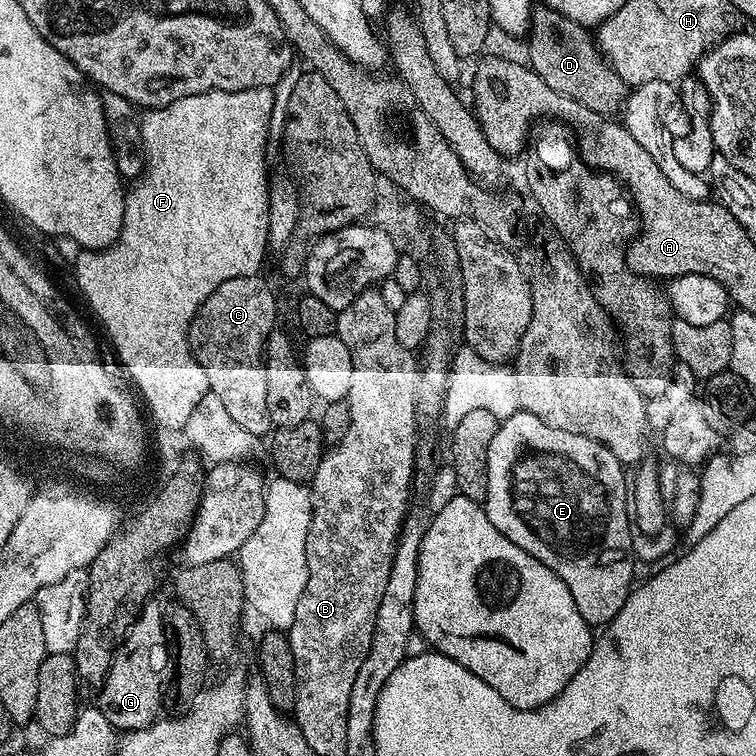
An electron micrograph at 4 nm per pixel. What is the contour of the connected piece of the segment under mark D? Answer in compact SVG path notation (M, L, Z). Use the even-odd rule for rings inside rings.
M536 6L532 9L532 22L528 26L528 57L526 63L533 68L550 86L550 90L558 90L566 98L574 98L582 106L601 114L612 114L625 103L626 85L622 78L598 54L598 48L591 39L584 40L585 29L568 20L558 10Z

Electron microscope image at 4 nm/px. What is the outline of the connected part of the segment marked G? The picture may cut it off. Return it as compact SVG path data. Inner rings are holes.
M149 602L140 617L128 627L112 657L106 682L98 697L100 713L112 727L125 733L148 728L161 715L160 691L164 688L164 671L170 668L170 649L164 633L164 609Z

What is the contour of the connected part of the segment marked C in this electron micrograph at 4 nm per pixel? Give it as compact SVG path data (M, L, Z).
M254 275L230 278L230 282L222 282L222 286L218 286L218 290L214 290L214 294L210 294L210 298L206 298L206 302L202 302L202 306L196 311L196 317L188 328L188 347L202 366L202 370L206 370L210 391L222 398L226 410L230 412L234 421L250 434L264 438L274 428L270 410L266 410L264 343L272 333L272 329L277 327L278 320L276 320L276 296L268 289L267 282L260 279L259 275Z

